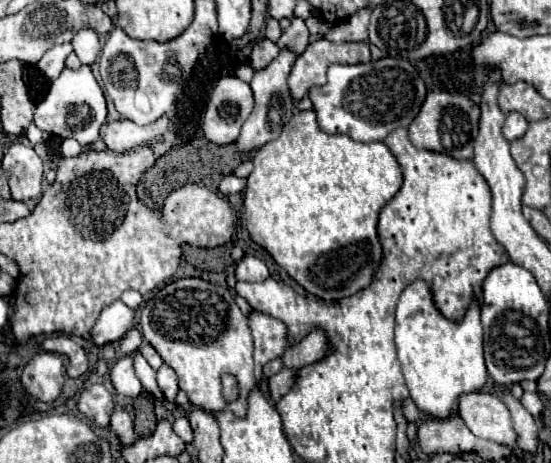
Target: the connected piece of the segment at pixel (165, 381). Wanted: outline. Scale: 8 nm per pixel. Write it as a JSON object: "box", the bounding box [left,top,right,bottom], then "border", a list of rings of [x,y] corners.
{"box":[157,365,179,401],"border":[[[161,365],[159,367],[159,371],[157,371],[157,383],[159,383],[159,387],[161,387],[161,391],[165,393],[165,397],[169,399],[169,401],[175,401],[175,395],[177,395],[177,391],[179,391],[179,387],[177,387],[177,373],[169,367],[169,365]]]}

